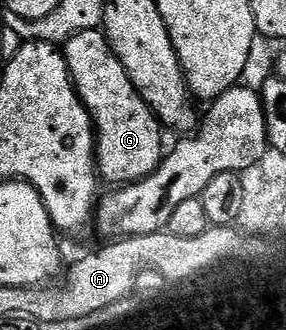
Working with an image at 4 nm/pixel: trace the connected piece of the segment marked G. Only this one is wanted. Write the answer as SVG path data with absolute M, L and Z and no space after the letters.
M101 30L85 31L64 45L70 79L82 104L90 110L96 128L96 162L99 176L110 185L125 185L147 179L162 163L164 128L152 109L132 85L124 65L110 48Z

